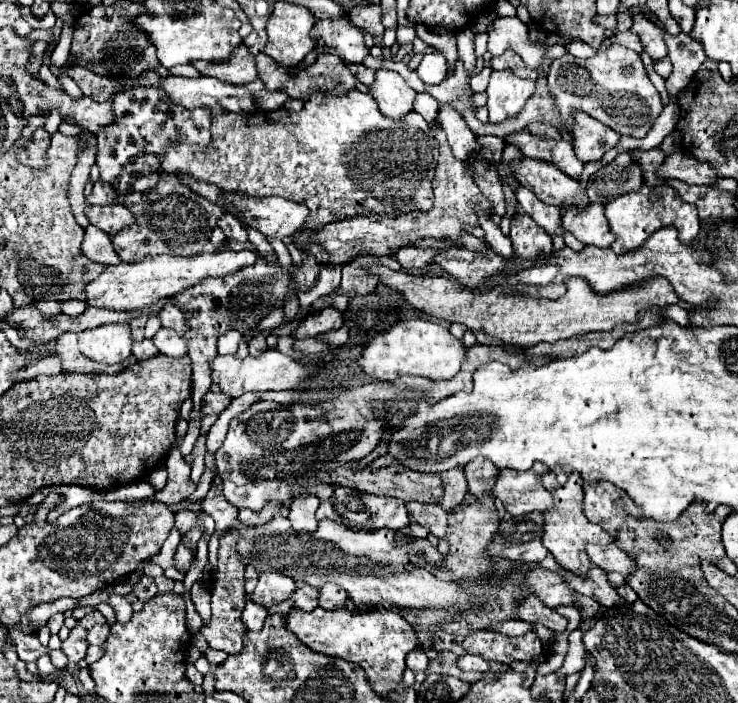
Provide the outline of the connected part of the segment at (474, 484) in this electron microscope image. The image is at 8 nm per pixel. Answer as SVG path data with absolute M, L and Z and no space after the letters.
M478 457L470 461L470 465L466 465L464 473L468 481L468 491L476 497L484 497L490 495L490 485L494 485L494 477L498 469L494 469L494 465L484 457Z

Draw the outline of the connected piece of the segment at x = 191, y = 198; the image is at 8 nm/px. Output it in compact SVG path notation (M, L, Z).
M162 169L158 185L156 189L150 189L150 193L116 193L118 197L122 197L122 205L126 205L134 213L134 225L130 225L130 229L122 229L122 233L116 233L112 237L112 245L118 257L128 263L162 253L180 257L198 255L208 247L210 233L216 227L218 219L224 215L222 207L190 191L178 181L178 177Z

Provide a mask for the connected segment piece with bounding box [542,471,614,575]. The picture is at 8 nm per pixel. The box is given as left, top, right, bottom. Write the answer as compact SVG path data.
M544 473L542 475L542 487L554 497L554 509L548 509L544 513L544 535L542 535L542 543L544 547L554 555L556 563L562 565L564 569L576 573L576 575L586 575L590 569L590 559L584 551L586 543L598 543L598 545L608 545L614 539L600 527L594 525L586 519L584 511L582 511L582 499L584 499L584 491L582 491L582 477L580 475L570 475L568 481L564 485L560 485L554 477L554 473Z

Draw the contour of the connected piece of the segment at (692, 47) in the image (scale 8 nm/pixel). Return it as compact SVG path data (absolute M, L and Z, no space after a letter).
M666 35L666 47L668 47L668 59L672 61L672 73L666 79L666 91L670 99L678 95L694 77L694 73L704 63L706 55L702 53L702 45L694 41L690 35Z

